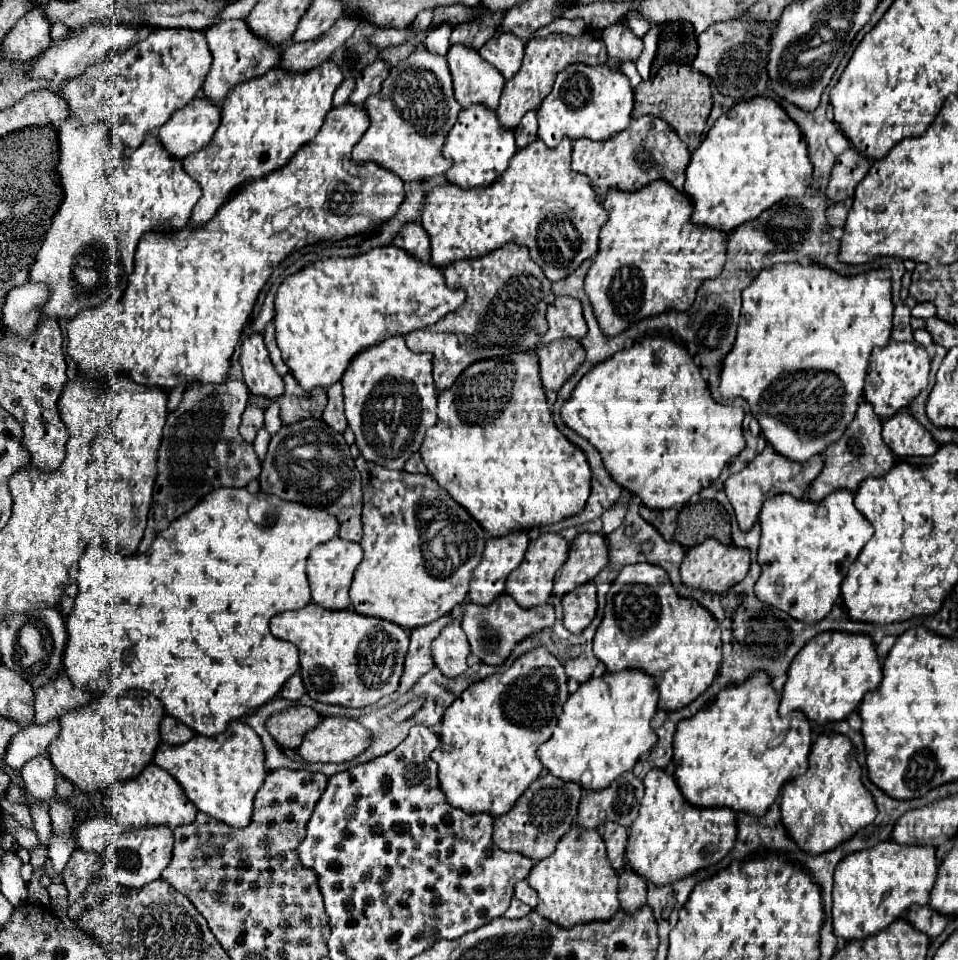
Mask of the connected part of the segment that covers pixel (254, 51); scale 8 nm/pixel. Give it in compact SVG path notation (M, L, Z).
M222 20L216 26L210 26L206 30L206 40L208 40L208 48L214 60L204 80L204 94L218 106L222 104L222 98L226 98L226 94L236 84L246 82L258 74L264 74L266 70L270 70L270 66L278 64L282 58L282 48L284 48L284 46L274 46L266 38L254 34L250 26L246 24L246 20L232 20L232 22Z

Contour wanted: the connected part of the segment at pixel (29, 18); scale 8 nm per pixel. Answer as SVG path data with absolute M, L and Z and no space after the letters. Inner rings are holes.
M38 6L24 14L12 26L12 30L2 42L2 48L6 50L6 54L14 54L14 58L30 60L34 54L42 52L50 42L50 18Z

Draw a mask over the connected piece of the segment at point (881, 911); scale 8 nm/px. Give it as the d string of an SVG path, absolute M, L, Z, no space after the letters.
M896 840L878 842L870 850L844 856L834 872L834 934L844 940L858 940L884 930L898 920L912 904L926 904L938 876L934 846L906 846Z

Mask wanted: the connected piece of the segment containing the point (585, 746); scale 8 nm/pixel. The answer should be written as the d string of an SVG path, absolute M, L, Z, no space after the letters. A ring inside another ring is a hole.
M638 668L590 678L566 700L552 738L538 748L538 758L564 782L576 782L587 790L605 789L614 778L632 770L640 756L648 754L658 742L650 726L658 700L660 692L652 676Z

